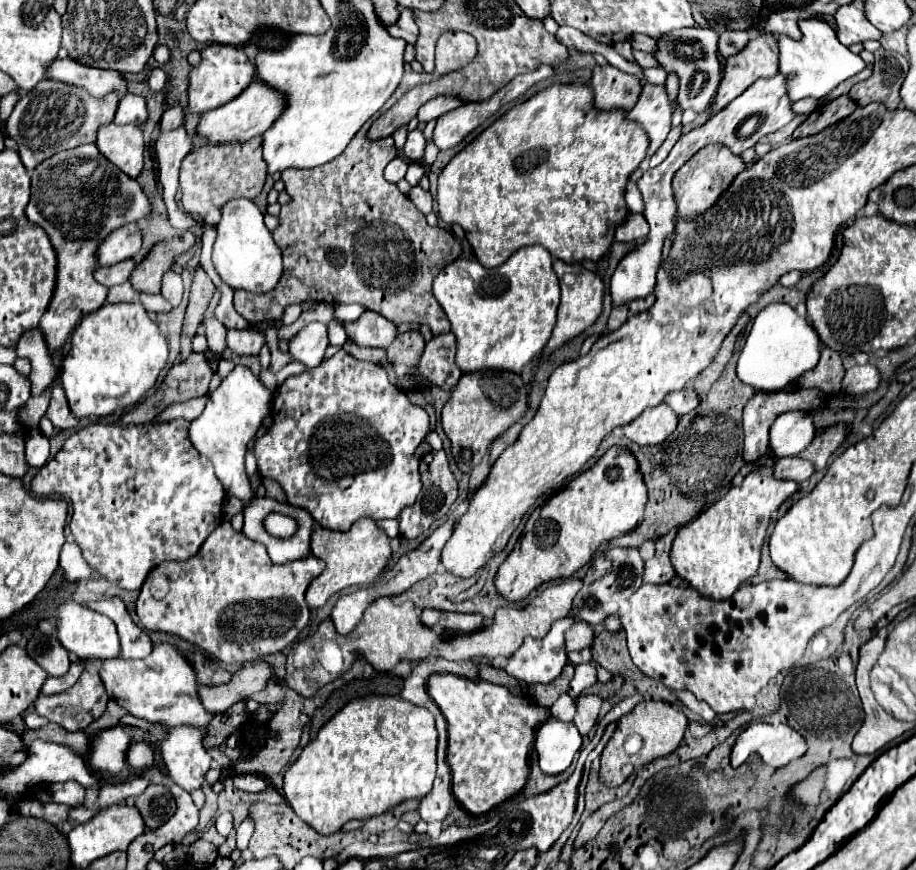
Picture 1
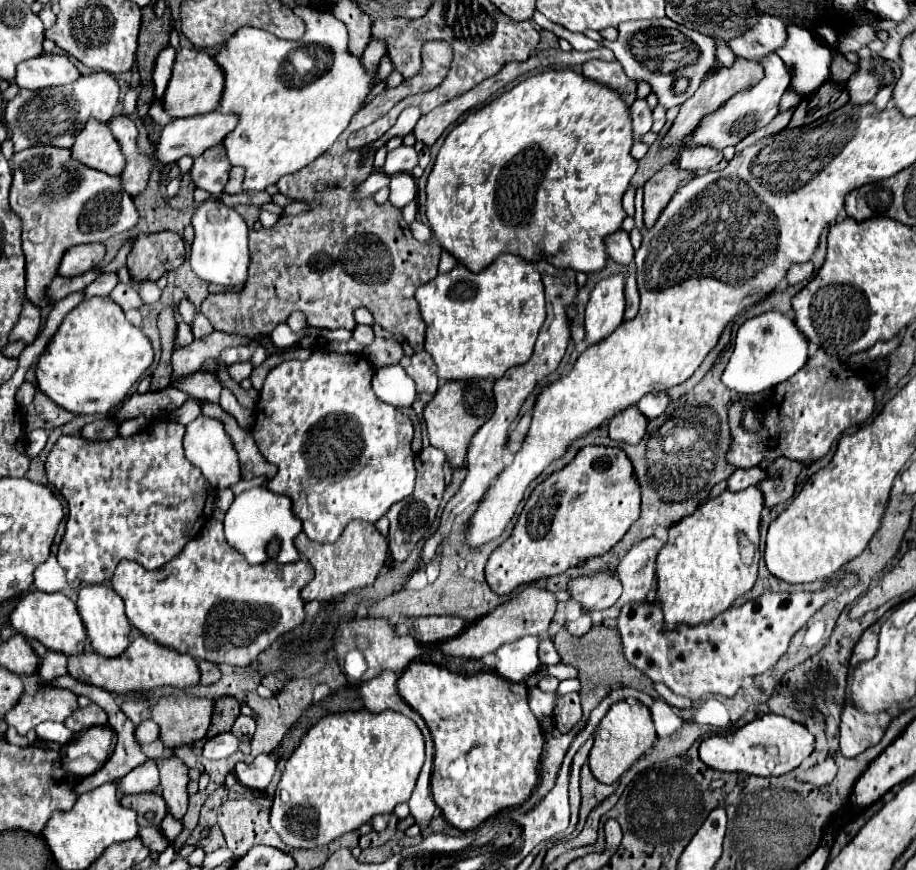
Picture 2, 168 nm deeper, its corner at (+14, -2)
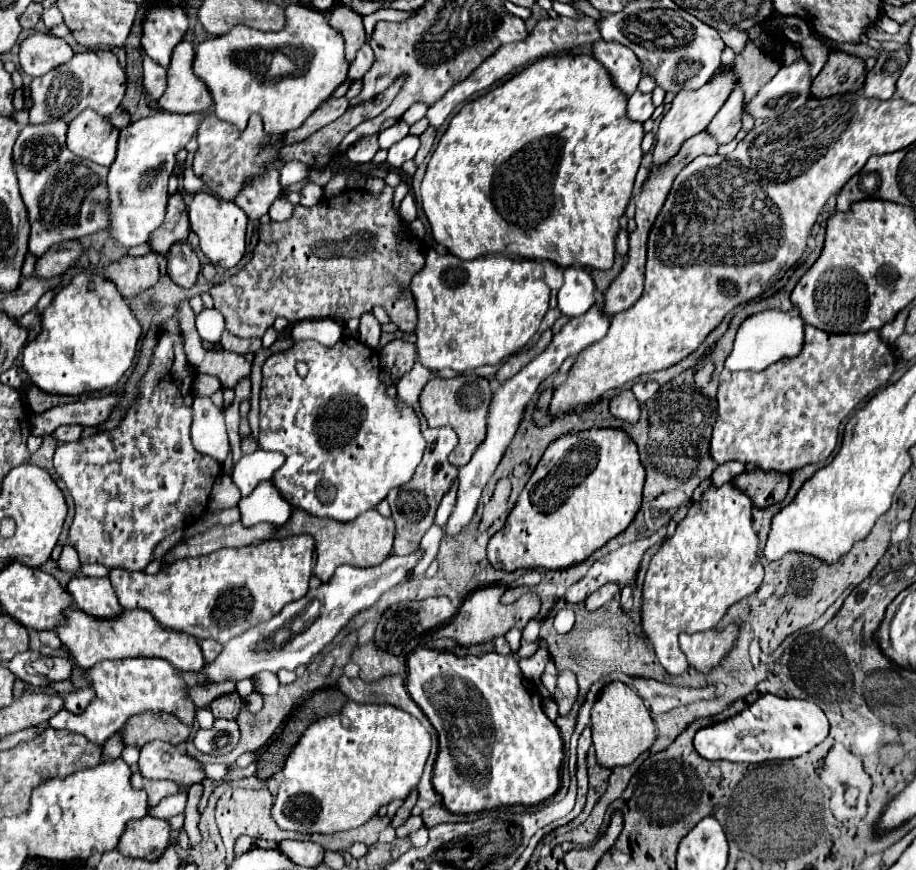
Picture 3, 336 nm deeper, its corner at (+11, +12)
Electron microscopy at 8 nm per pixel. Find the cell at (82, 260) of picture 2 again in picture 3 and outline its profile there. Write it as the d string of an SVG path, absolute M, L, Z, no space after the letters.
M62 242L62 244L52 246L44 256L40 256L36 260L34 276L42 278L42 280L60 276L64 270L74 266L80 252L82 252L82 246L78 242Z

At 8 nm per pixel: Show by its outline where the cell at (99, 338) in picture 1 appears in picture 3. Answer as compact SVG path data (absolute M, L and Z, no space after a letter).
M76 274L68 286L56 292L52 304L42 310L40 332L22 348L22 370L28 374L30 382L42 392L76 396L108 388L114 386L132 368L140 336L142 328L138 320L134 318L126 300L120 296L110 280L104 280L102 276L90 278L86 274Z

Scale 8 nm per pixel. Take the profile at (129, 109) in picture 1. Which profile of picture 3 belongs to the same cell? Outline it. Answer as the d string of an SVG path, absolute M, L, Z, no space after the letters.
M164 110L150 118L142 118L120 130L116 160L108 172L108 228L110 240L120 248L128 250L148 242L150 232L154 232L166 214L168 200L168 178L174 166L174 154L182 150L188 140L196 134L200 124L198 114L178 116Z

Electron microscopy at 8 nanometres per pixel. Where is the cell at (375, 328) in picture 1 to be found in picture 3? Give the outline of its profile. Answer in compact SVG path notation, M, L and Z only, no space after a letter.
M364 314L360 318L360 340L370 348L378 348L380 342L380 322L372 314Z

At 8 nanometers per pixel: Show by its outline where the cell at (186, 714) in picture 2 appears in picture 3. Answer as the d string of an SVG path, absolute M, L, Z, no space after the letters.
M142 712L132 716L124 728L120 728L124 746L142 748L152 740L164 740L178 746L192 736L192 726L184 726L176 716Z

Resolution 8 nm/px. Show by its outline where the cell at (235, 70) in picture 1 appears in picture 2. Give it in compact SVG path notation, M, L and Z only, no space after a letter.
M181 48L177 52L175 64L173 64L173 76L163 96L165 112L171 118L185 118L185 116L195 116L195 114L205 114L209 110L217 110L217 102L221 102L223 82L225 78L221 74L221 66L213 62L213 56L197 48Z

